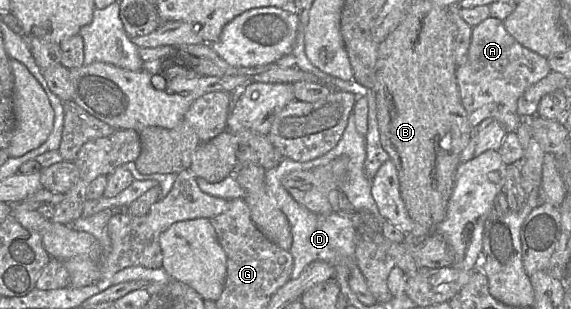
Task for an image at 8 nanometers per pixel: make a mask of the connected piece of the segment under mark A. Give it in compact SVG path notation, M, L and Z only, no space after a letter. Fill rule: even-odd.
M489 16L472 27L467 61L456 68L461 103L467 112L470 124L476 128L486 118L495 118L507 132L516 132L523 119L517 112L518 99L528 87L544 78L550 71L547 59L518 43L507 32L503 21Z

